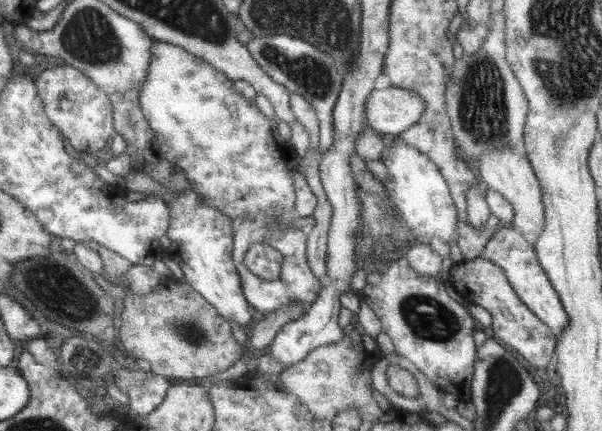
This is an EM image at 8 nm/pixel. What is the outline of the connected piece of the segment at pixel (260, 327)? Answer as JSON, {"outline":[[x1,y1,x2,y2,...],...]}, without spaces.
{"outline":[[290,304,287,308,280,308,267,317,257,319,251,332,250,347,256,350,268,351,274,342,278,332,284,324,298,320,307,312,304,304]]}

